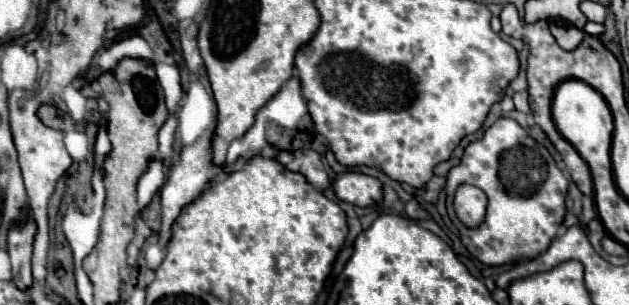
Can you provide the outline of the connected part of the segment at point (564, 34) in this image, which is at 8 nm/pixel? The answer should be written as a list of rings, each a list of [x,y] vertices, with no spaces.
[[[553,23],[551,31],[553,31],[557,43],[567,51],[575,49],[575,47],[581,43],[583,35],[585,35],[581,29],[573,27],[573,25],[559,25],[559,27],[557,27],[557,25]]]

